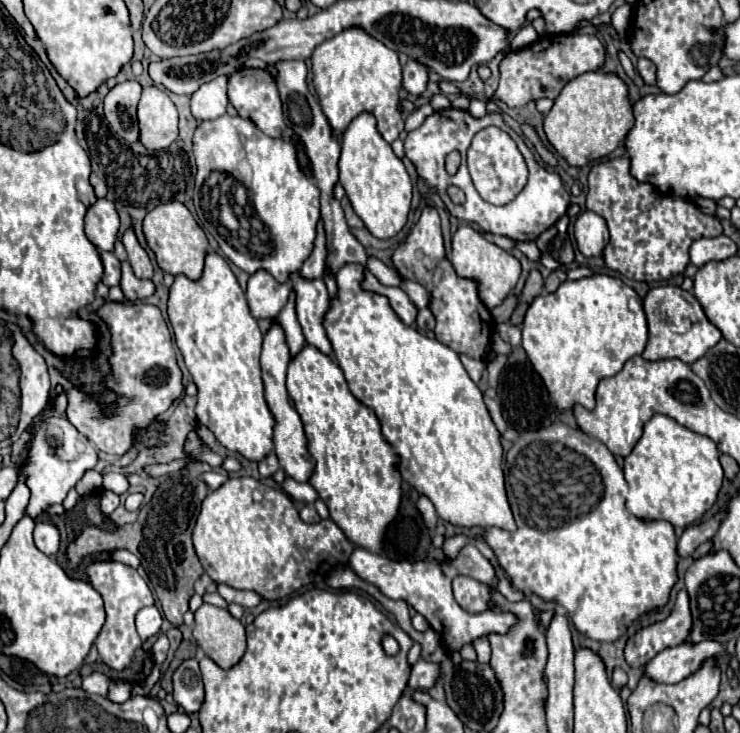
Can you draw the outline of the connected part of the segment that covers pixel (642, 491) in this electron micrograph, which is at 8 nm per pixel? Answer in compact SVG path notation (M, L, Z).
M655 413L643 429L635 449L625 457L625 481L629 485L627 509L643 519L665 519L675 527L693 525L713 507L723 481L717 445L667 415Z

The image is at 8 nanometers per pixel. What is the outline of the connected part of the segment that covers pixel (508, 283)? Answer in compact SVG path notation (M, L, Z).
M461 225L455 233L453 233L453 255L451 255L451 265L455 269L455 273L463 279L471 279L477 285L477 295L479 299L485 303L487 309L497 307L515 287L519 275L521 275L521 265L519 261L503 251L501 247L489 243L487 239L483 239L479 235L479 231L475 231L471 225Z

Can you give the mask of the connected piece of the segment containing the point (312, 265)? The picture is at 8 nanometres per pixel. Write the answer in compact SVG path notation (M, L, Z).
M323 221L317 223L317 237L315 237L315 245L311 255L307 257L307 261L301 267L301 275L307 275L309 279L313 277L321 277L325 271L325 257L327 257L327 249L325 249L325 231L323 231Z

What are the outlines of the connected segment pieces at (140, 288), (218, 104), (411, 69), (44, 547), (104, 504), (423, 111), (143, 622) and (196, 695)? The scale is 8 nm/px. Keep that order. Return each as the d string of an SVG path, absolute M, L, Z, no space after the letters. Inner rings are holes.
M128 261L121 263L121 283L119 283L125 299L139 301L155 293L155 285L149 279L137 279Z
M219 77L205 83L191 95L191 111L197 121L217 119L227 109L227 79Z
M409 61L405 67L403 67L403 87L407 93L411 95L421 95L427 87L427 73L429 69L415 63L415 61Z
M37 523L35 545L49 557L59 551L59 529L53 523Z
M105 491L101 497L101 511L105 515L111 515L117 507L119 507L119 495L115 495L113 491Z
M423 105L423 107L415 109L415 111L405 119L405 131L413 131L413 129L421 127L423 121L425 121L429 115L433 115L433 113L435 113L435 109L433 109L431 105Z
M155 605L143 607L137 617L135 617L135 625L137 625L137 633L143 641L147 641L149 637L157 635L161 629L161 613Z
M197 659L183 661L173 675L173 699L185 713L195 713L203 705L203 681Z

